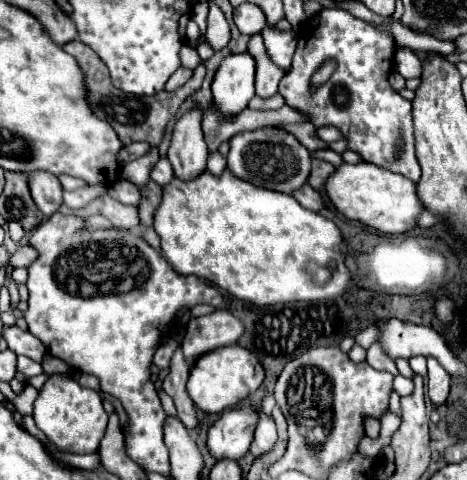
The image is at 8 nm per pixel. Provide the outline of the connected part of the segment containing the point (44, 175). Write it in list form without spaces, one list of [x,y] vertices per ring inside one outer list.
[[[42,170],[28,172],[28,188],[38,210],[44,216],[52,216],[62,204],[62,186],[58,178],[48,172],[42,172]]]

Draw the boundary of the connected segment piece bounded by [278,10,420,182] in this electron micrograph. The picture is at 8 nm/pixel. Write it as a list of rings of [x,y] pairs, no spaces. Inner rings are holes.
[[[320,10],[318,14],[310,16],[300,34],[298,34],[298,48],[294,52],[292,68],[288,76],[280,80],[280,94],[284,96],[286,104],[294,110],[298,110],[308,122],[312,122],[316,128],[320,126],[336,126],[342,134],[342,138],[348,144],[348,150],[360,154],[364,162],[376,164],[380,168],[386,168],[390,172],[402,174],[412,182],[420,180],[420,164],[416,160],[416,150],[414,150],[414,128],[412,128],[412,102],[402,98],[390,84],[388,76],[392,72],[392,58],[394,58],[394,40],[392,36],[378,32],[374,26],[368,22],[354,18],[346,10]],[[334,60],[336,70],[330,76],[330,80],[322,86],[312,84],[312,74],[326,62]],[[398,136],[404,136],[404,154],[400,160],[394,158],[394,146]]]

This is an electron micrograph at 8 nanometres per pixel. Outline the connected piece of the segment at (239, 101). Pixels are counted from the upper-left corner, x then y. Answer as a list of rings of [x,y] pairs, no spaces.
[[[230,54],[220,62],[212,82],[214,106],[224,116],[234,116],[254,98],[256,60],[248,54]]]

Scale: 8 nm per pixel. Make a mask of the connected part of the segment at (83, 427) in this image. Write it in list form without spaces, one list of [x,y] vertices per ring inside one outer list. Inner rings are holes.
[[[52,374],[46,384],[40,388],[34,402],[34,420],[36,426],[62,450],[72,454],[90,454],[96,452],[104,436],[108,414],[102,408],[102,398],[98,392],[80,386],[74,378]]]

